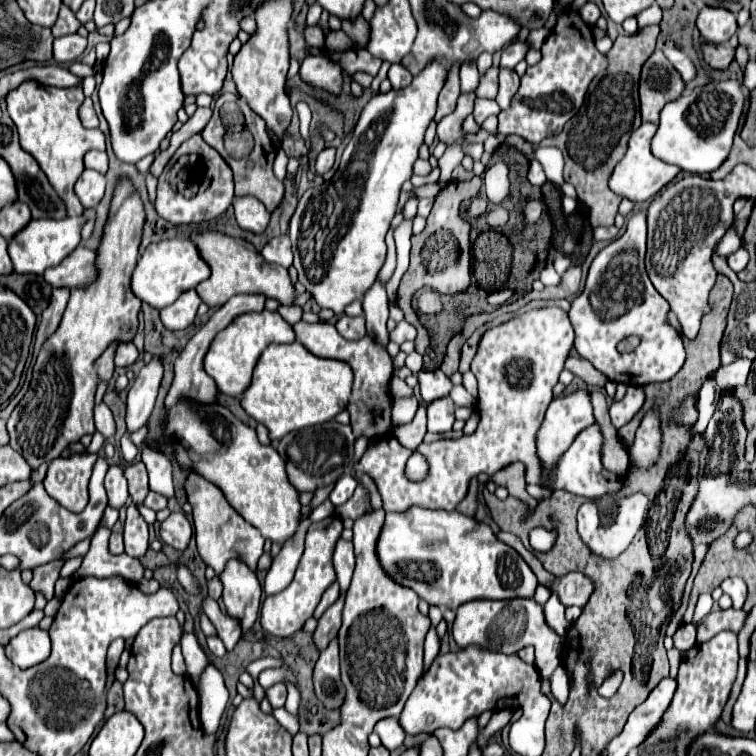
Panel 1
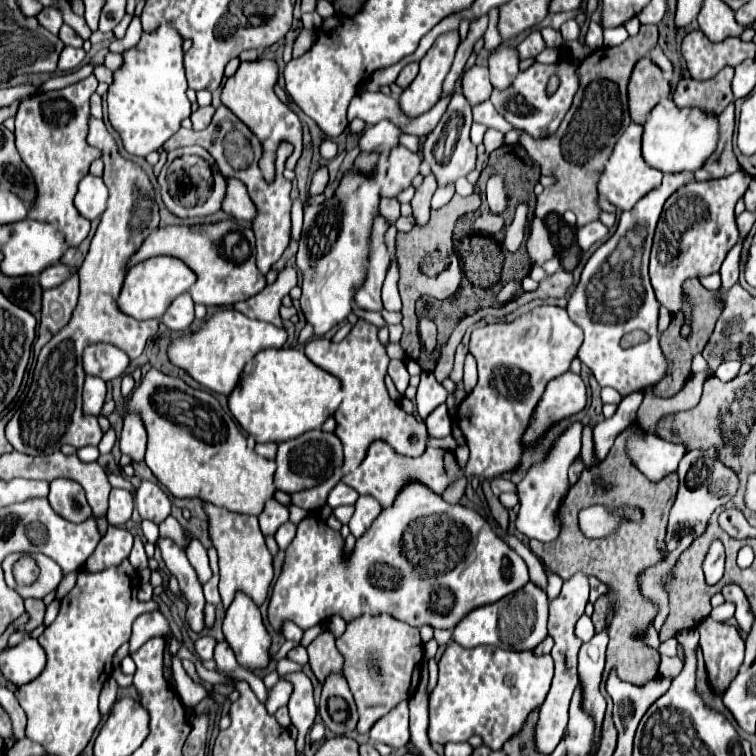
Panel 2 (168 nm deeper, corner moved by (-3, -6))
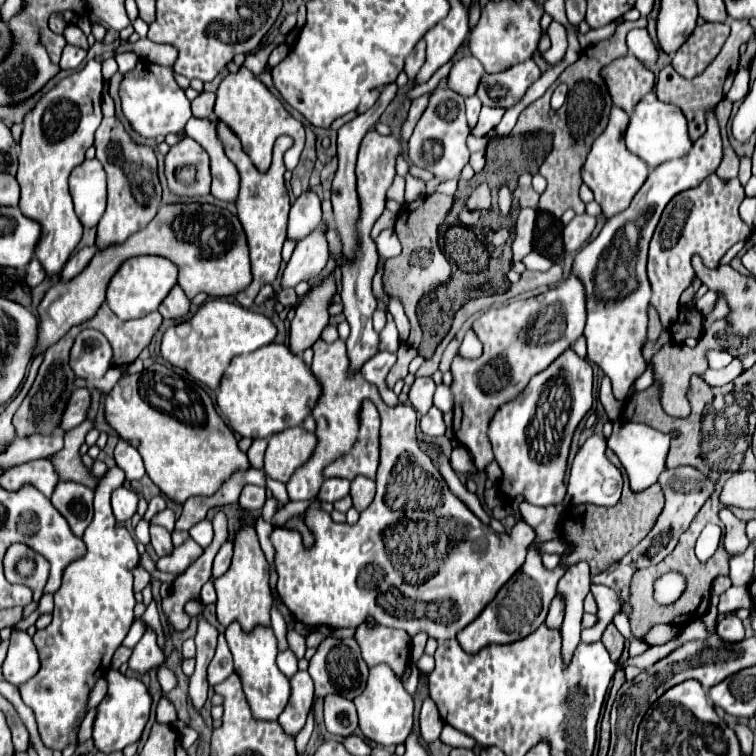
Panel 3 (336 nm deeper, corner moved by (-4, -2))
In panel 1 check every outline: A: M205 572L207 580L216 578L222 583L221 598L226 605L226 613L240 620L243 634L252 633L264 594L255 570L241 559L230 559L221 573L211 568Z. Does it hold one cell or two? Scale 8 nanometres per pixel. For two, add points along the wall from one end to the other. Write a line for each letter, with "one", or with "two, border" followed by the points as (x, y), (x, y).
A: one

